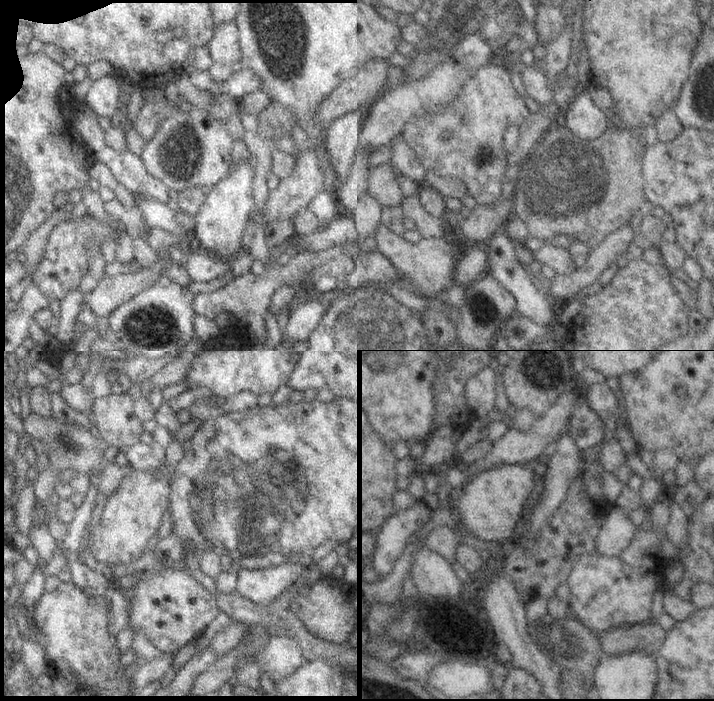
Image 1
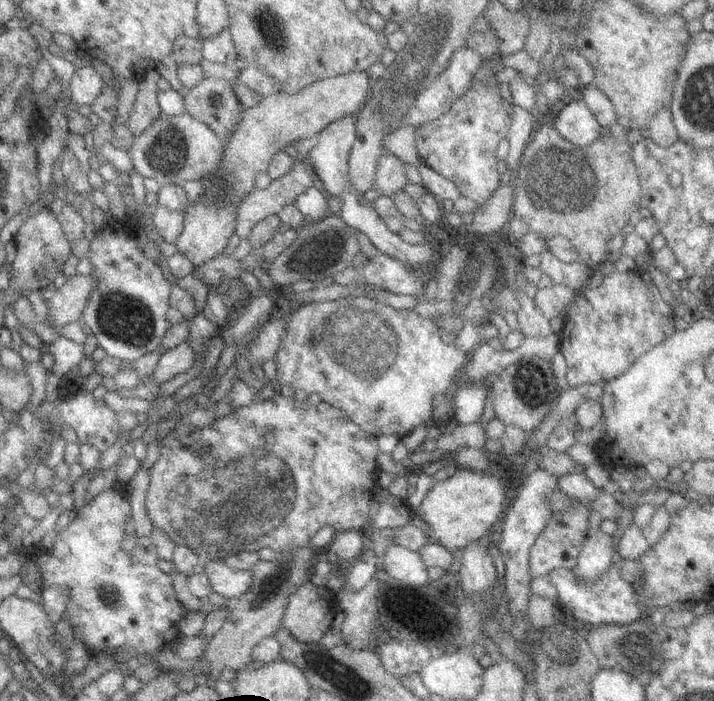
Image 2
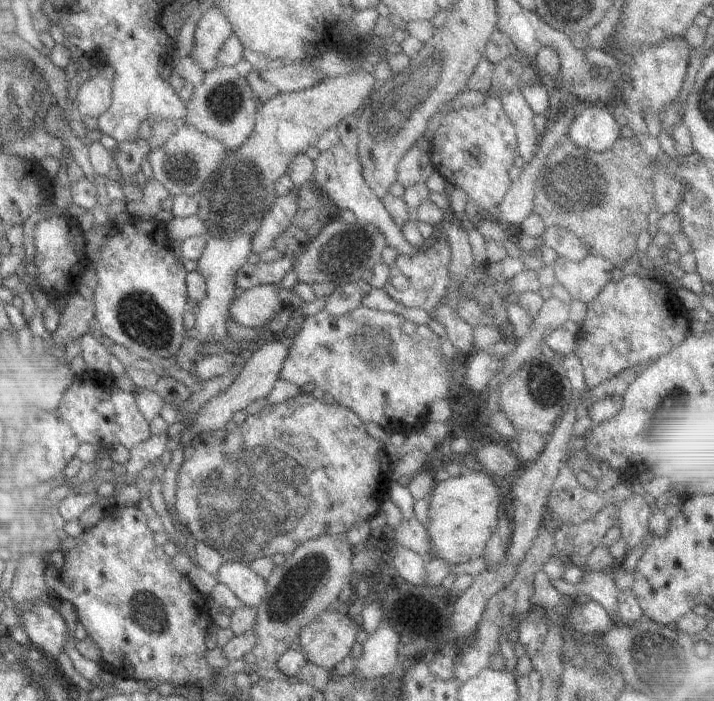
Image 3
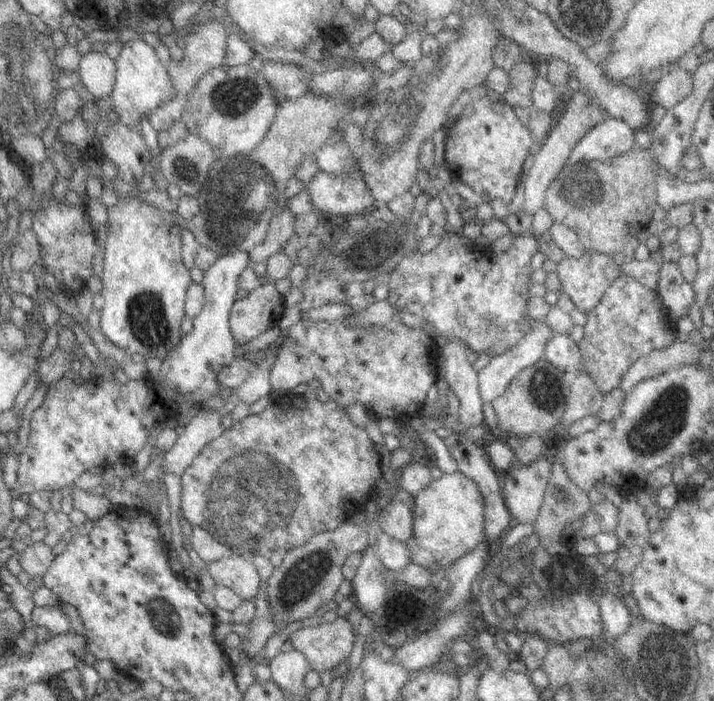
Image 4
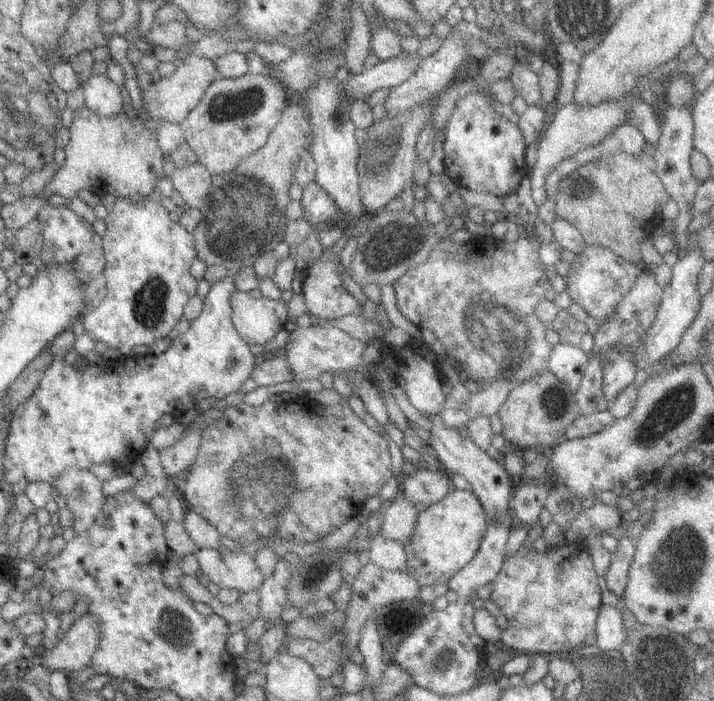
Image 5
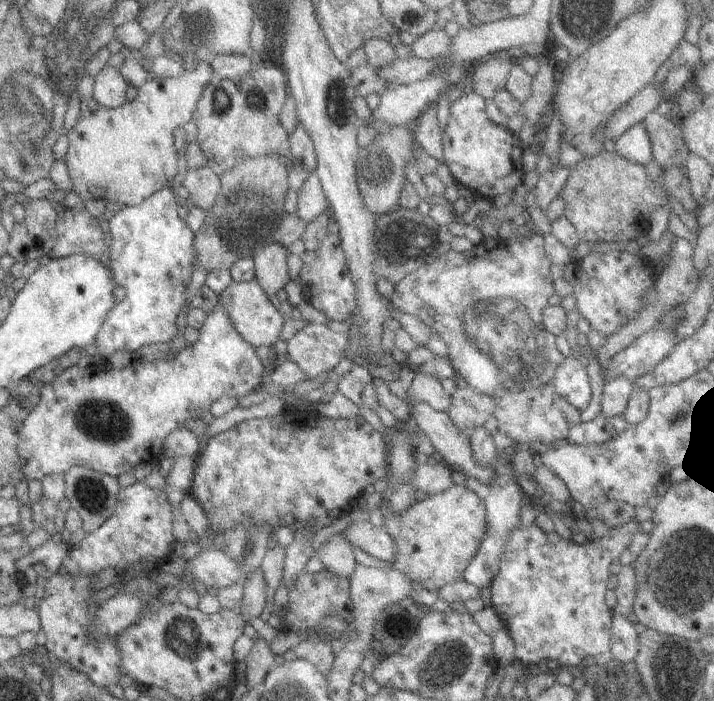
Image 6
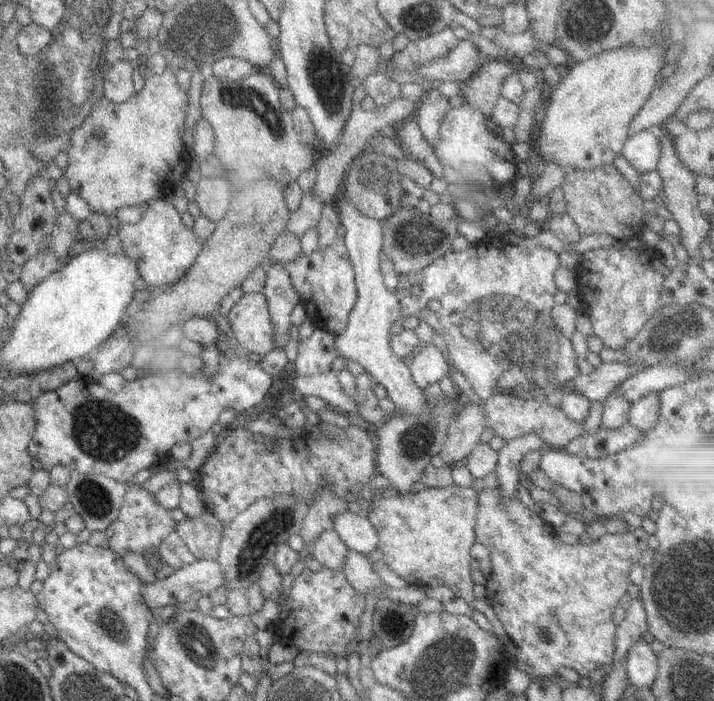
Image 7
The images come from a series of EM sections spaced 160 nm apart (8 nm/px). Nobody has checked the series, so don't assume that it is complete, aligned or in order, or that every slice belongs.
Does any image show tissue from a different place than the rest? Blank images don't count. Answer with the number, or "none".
none

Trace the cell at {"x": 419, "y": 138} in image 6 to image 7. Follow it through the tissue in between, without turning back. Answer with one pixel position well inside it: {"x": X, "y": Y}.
{"x": 432, "y": 105}

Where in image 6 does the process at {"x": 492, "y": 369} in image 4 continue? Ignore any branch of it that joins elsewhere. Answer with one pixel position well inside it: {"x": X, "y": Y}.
{"x": 467, "y": 410}

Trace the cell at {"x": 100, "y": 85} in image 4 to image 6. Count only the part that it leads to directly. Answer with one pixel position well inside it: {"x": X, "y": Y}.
{"x": 109, "y": 89}

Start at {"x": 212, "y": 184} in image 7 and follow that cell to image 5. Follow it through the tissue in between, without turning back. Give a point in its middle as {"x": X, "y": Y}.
{"x": 191, "y": 183}

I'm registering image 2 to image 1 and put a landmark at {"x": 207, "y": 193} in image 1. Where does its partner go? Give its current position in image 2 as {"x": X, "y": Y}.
{"x": 189, "y": 185}

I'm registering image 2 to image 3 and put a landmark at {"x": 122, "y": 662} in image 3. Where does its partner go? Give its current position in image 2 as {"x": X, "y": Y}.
{"x": 92, "y": 656}

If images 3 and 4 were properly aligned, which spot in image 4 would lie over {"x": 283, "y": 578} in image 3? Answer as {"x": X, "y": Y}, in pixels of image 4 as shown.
{"x": 280, "y": 578}

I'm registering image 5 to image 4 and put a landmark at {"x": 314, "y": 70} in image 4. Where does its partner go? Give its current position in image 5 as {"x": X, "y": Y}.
{"x": 309, "y": 73}

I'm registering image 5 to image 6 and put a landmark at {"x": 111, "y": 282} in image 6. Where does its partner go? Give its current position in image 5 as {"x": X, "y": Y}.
{"x": 112, "y": 281}

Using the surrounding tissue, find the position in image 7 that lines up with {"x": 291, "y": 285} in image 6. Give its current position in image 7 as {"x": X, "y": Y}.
{"x": 298, "y": 292}

